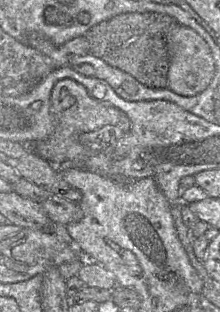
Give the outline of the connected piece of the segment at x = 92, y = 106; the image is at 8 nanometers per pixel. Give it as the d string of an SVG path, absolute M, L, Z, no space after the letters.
M71 79L61 80L54 85L50 95L50 107L56 121L55 131L49 138L33 142L31 145L36 154L58 168L84 168L87 160L97 154L80 143L79 137L82 134L114 126L122 131L119 140L131 128L130 119L123 111L91 97L82 84Z

